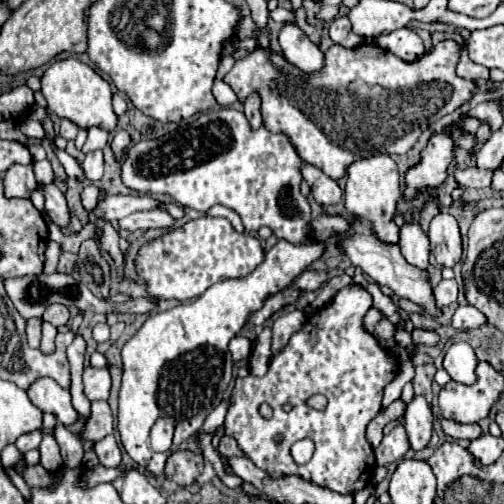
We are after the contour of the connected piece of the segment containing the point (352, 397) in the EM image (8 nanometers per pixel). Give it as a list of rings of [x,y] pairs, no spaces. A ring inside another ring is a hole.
[[[352,284],[340,289],[329,304],[314,311],[302,330],[290,338],[288,346],[272,358],[266,376],[258,378],[248,374],[246,378],[236,378],[232,406],[224,422],[226,434],[234,436],[246,458],[270,476],[300,474],[338,494],[354,494],[372,482],[376,460],[374,450],[366,440],[366,426],[382,410],[382,392],[396,376],[398,362],[382,346],[380,364],[372,362],[376,342],[363,326],[363,317],[371,307],[372,297],[362,286]],[[314,328],[342,328],[338,334],[328,334],[316,346],[316,358],[322,366],[314,366]],[[316,394],[322,394],[328,400],[324,412],[306,404],[308,398]],[[262,402],[268,402],[274,412],[270,420],[262,418],[258,412]],[[276,434],[282,434],[282,444],[274,442]],[[304,438],[310,438],[316,444],[316,450],[310,462],[298,466],[290,456],[290,446]]]

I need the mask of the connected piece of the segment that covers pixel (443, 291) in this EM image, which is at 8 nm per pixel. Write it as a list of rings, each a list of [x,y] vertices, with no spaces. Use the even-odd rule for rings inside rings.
[[[442,280],[438,286],[432,288],[434,302],[438,308],[444,308],[448,304],[454,304],[458,298],[458,284],[456,280]]]

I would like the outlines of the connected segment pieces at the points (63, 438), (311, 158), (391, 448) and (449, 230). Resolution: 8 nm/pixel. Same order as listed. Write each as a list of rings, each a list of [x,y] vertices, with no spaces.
[[[56,424],[54,438],[60,446],[64,468],[78,468],[82,462],[82,454],[84,454],[80,440],[70,430],[66,430],[62,424]]]
[[[456,40],[438,42],[430,52],[422,54],[414,62],[404,62],[392,52],[382,50],[374,42],[360,44],[356,48],[334,44],[324,52],[322,70],[300,72],[300,68],[292,66],[280,52],[256,48],[242,60],[236,60],[232,70],[224,76],[224,82],[236,92],[240,102],[244,102],[252,94],[258,94],[262,100],[260,112],[264,118],[264,126],[276,134],[284,132],[306,164],[312,164],[328,174],[332,180],[338,180],[356,160],[376,154],[406,154],[434,120],[438,122],[446,114],[456,112],[472,100],[472,96],[478,92],[478,84],[472,80],[462,80],[456,74],[460,54],[462,46]]]
[[[396,426],[390,434],[386,434],[384,440],[382,440],[382,448],[384,448],[386,456],[402,458],[408,452],[408,448],[410,448],[406,428],[404,426]]]
[[[440,212],[430,224],[430,250],[440,266],[454,268],[462,258],[462,240],[456,218],[452,214]]]

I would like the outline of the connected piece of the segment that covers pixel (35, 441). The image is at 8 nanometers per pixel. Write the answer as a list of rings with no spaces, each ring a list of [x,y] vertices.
[[[36,430],[36,432],[30,432],[30,434],[22,434],[18,440],[16,440],[16,448],[24,454],[28,450],[34,450],[38,448],[42,442],[42,432]]]

